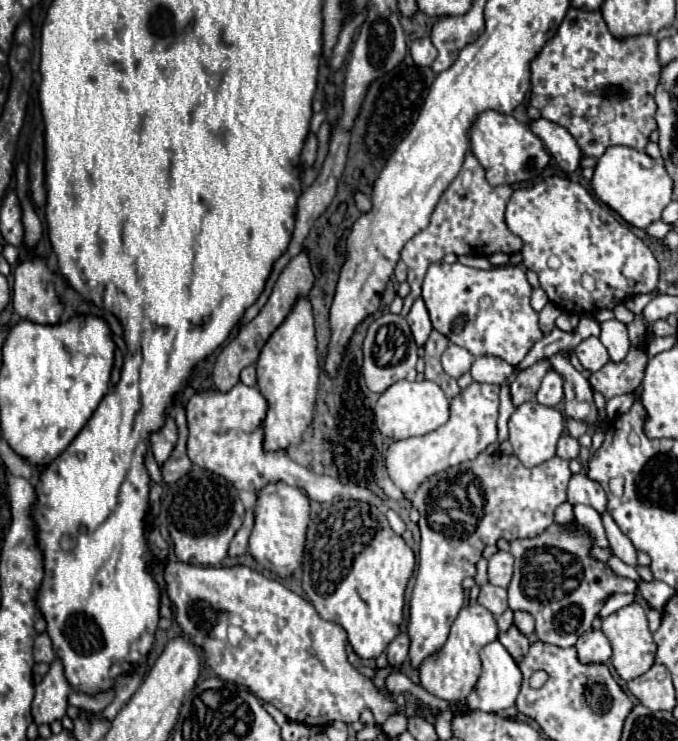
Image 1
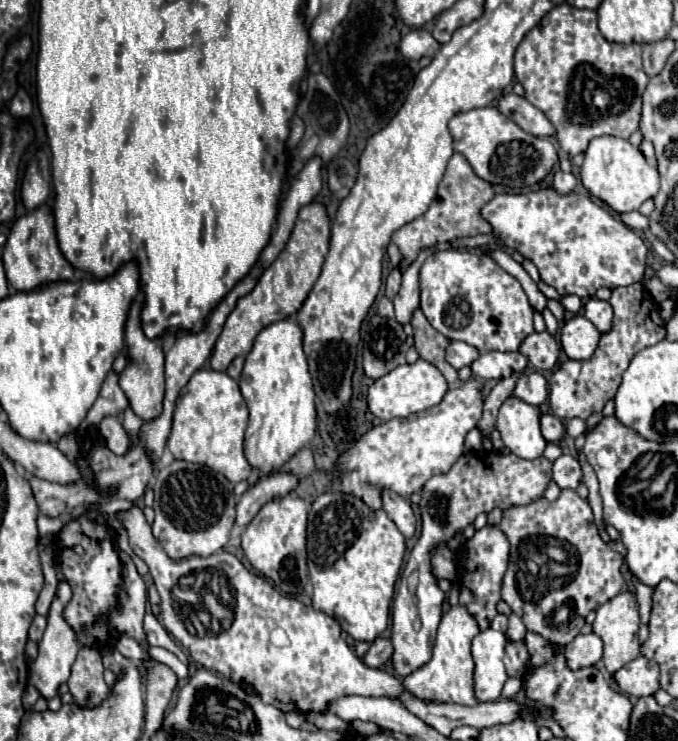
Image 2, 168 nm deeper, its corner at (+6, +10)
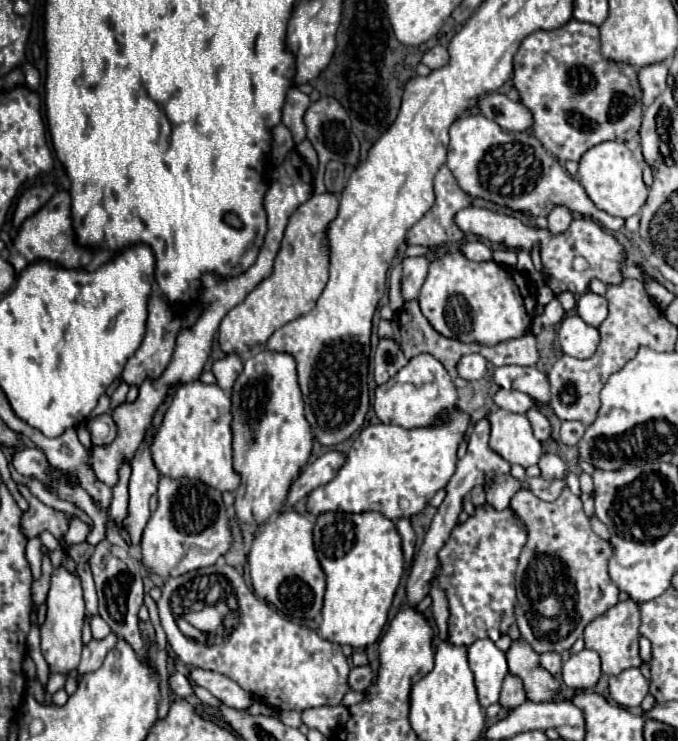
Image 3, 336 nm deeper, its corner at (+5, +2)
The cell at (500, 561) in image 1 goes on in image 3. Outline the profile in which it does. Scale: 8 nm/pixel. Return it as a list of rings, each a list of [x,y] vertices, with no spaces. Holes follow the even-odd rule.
[[[488,502],[474,508],[474,516],[452,528],[446,544],[438,552],[438,586],[448,598],[448,642],[470,646],[480,638],[498,640],[516,622],[514,574],[518,556],[526,544],[528,530],[518,516],[506,508],[496,510]]]

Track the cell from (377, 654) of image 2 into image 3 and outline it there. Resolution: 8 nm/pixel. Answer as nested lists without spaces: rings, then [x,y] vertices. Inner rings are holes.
[[[362,666],[362,668],[352,668],[348,674],[348,686],[350,690],[358,690],[362,692],[374,678],[374,672],[370,666]]]

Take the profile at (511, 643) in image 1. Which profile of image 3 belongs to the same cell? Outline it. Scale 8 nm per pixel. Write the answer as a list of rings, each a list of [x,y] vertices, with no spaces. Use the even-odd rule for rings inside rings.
[[[508,674],[502,686],[502,694],[500,694],[500,706],[506,710],[514,710],[520,704],[526,702],[526,694],[522,688],[522,680],[518,680],[518,676]]]

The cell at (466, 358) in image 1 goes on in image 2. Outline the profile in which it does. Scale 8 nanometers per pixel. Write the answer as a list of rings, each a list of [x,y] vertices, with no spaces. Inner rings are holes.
[[[449,342],[449,346],[447,346],[447,362],[455,370],[459,370],[463,366],[469,366],[477,356],[479,356],[477,348],[473,348],[465,342]]]

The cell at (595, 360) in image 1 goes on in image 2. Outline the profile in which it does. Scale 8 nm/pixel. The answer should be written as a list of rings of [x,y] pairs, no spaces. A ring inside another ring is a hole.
[[[577,314],[563,324],[559,338],[565,354],[571,360],[587,360],[593,356],[601,334],[583,314]]]

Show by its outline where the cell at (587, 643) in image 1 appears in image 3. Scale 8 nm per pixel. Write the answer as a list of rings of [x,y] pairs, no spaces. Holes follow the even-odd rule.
[[[582,650],[562,666],[562,680],[568,688],[590,690],[600,678],[600,656],[594,650]]]

